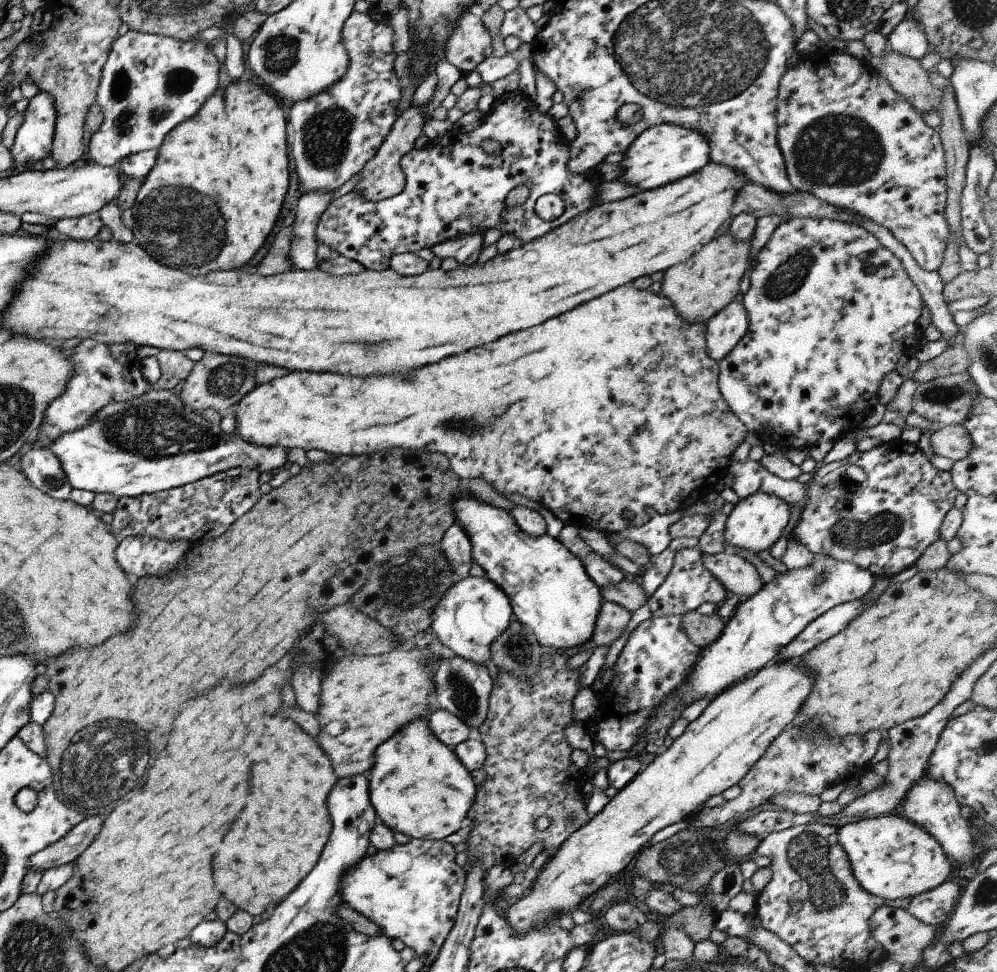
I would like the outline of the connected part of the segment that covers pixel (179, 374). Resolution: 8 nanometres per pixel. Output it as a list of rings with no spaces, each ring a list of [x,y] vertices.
[[[161,349],[155,356],[161,374],[153,388],[171,390],[175,384],[179,384],[193,368],[194,362],[190,361],[184,351],[168,351]]]

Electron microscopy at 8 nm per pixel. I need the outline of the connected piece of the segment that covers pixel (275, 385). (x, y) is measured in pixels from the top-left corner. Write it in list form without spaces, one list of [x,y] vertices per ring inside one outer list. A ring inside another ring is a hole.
[[[619,286],[569,312],[549,318],[539,326],[533,326],[529,330],[521,330],[517,334],[503,336],[485,346],[467,350],[467,352],[463,352],[463,358],[461,358],[461,354],[457,354],[447,360],[439,360],[431,366],[421,366],[415,370],[415,382],[413,382],[413,370],[409,370],[403,376],[385,374],[383,378],[369,376],[367,380],[365,378],[349,380],[347,376],[341,376],[341,374],[293,372],[293,374],[286,374],[269,382],[258,384],[235,405],[235,433],[251,444],[266,447],[279,445],[287,450],[293,447],[304,451],[315,448],[333,456],[369,455],[369,452],[395,446],[407,450],[419,449],[429,453],[439,453],[448,458],[450,469],[462,481],[470,478],[483,478],[505,498],[506,494],[518,494],[539,501],[553,514],[553,517],[562,522],[563,526],[571,526],[576,529],[593,528],[606,536],[613,535],[629,527],[640,527],[650,519],[653,513],[669,514],[676,510],[685,510],[699,500],[703,501],[707,494],[715,490],[717,482],[727,476],[732,461],[732,450],[746,436],[745,426],[721,398],[717,384],[718,362],[706,354],[705,329],[706,323],[686,323],[680,319],[669,299],[662,294]],[[625,512],[631,512],[630,520],[623,517]]]

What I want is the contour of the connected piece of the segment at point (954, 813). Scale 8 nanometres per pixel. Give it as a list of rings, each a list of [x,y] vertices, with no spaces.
[[[924,773],[909,787],[901,805],[904,816],[912,823],[924,828],[939,843],[948,859],[952,858],[959,862],[959,868],[965,864],[975,867],[979,853],[973,846],[968,821],[959,815],[959,804],[952,788],[946,785],[946,782],[928,777]]]

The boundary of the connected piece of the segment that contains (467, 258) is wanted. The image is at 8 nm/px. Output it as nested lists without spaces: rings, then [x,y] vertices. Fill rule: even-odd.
[[[480,232],[464,235],[451,235],[448,239],[441,242],[435,242],[430,247],[434,256],[440,258],[453,258],[459,264],[473,264],[477,260],[477,254],[482,248],[482,236]]]

